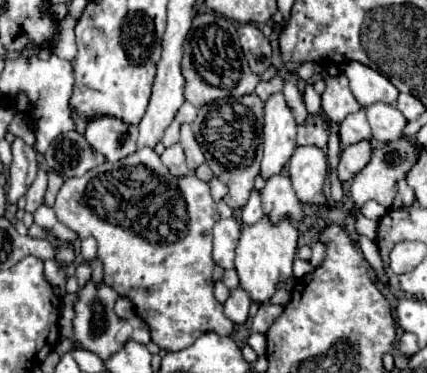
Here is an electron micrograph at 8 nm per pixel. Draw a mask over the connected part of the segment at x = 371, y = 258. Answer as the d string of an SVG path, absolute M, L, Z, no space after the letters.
M359 235L359 237L357 237L357 243L359 243L365 259L369 261L369 265L375 269L377 277L379 277L379 279L387 279L387 277L385 277L385 269L383 269L383 261L381 261L381 257L379 257L379 249L377 249L375 241Z

